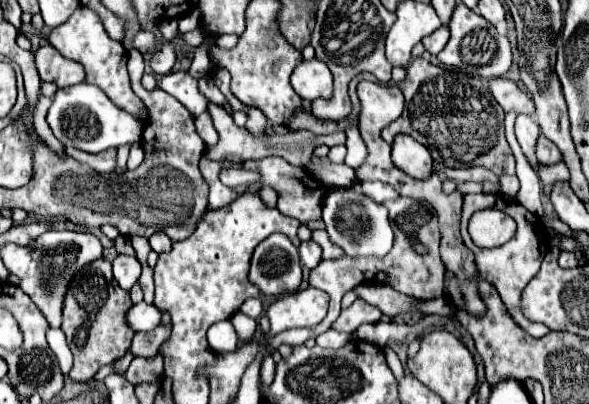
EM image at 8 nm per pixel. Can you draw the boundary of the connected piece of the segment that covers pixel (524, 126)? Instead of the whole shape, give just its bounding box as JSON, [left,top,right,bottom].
[515,115,539,169]

